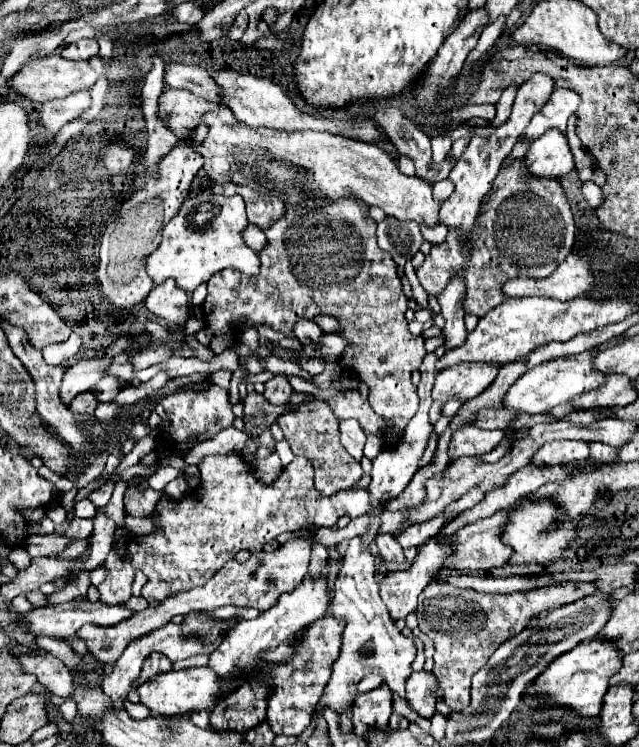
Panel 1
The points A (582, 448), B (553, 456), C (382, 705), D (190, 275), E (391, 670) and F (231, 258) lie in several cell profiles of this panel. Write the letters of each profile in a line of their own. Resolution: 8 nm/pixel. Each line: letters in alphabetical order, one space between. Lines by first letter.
A B
C
D F
E

